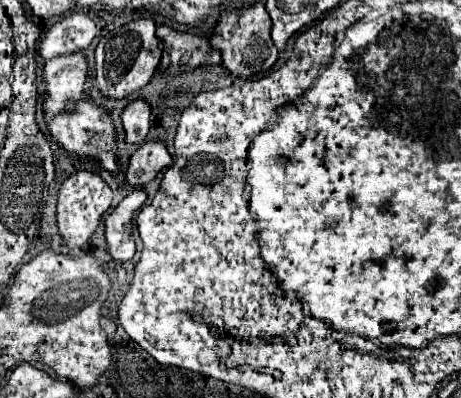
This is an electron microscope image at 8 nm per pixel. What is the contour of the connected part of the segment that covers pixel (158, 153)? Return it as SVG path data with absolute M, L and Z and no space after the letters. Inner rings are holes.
M145 142L129 160L129 168L125 172L127 184L133 188L143 188L161 172L161 168L169 164L171 156L161 142Z

